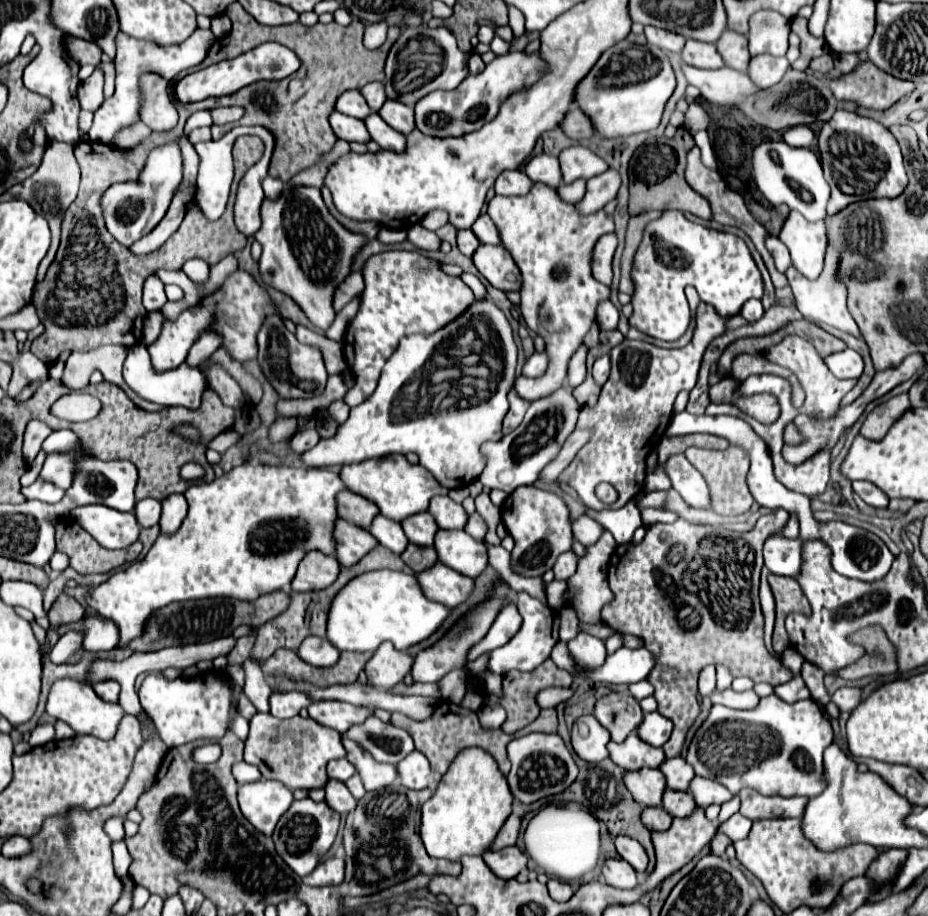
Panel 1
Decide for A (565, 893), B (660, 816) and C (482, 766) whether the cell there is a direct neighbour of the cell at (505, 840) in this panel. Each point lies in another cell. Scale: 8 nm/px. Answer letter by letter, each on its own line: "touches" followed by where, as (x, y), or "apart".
A: apart
B: apart
C: touches (499, 830)

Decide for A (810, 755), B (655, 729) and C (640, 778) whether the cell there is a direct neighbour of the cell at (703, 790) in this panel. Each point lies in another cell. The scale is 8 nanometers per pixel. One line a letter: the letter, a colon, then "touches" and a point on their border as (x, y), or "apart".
A: touches (716, 782)
B: apart
C: apart

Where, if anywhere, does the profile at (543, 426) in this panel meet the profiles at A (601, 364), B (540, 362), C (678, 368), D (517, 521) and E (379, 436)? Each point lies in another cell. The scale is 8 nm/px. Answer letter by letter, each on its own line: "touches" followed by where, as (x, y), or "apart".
A: apart
B: apart
C: touches (577, 417)
D: touches (520, 486)
E: touches (483, 454)

